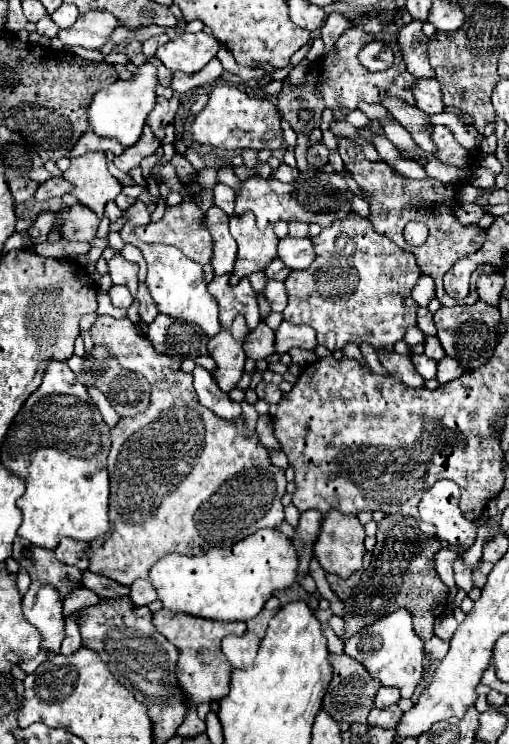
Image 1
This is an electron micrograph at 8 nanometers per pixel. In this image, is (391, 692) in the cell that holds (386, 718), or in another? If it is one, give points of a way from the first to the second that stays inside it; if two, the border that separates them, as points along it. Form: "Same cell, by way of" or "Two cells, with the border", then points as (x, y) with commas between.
Two cells, with the border (375, 706), (378, 709), (385, 709), (386, 707), (391, 707), (392, 705), (397, 704)

